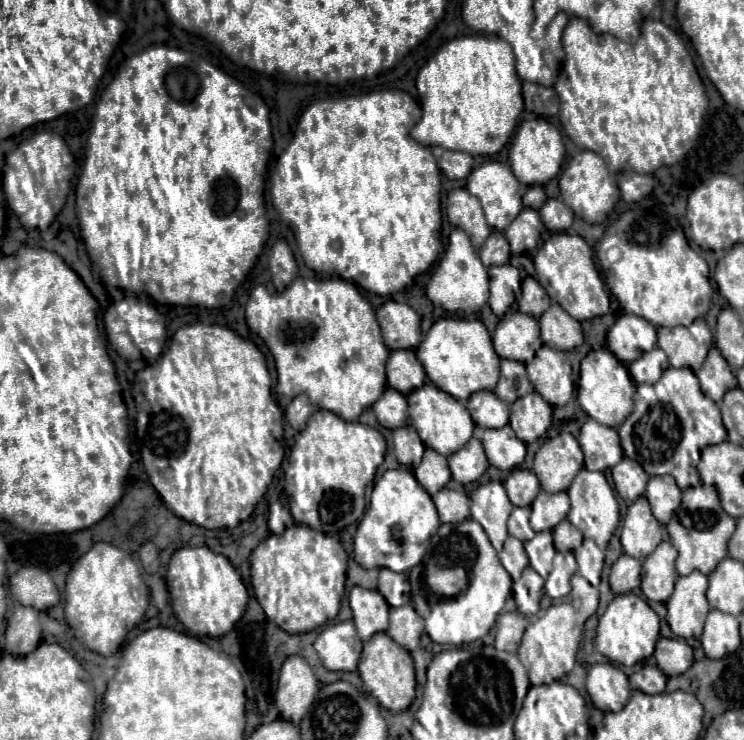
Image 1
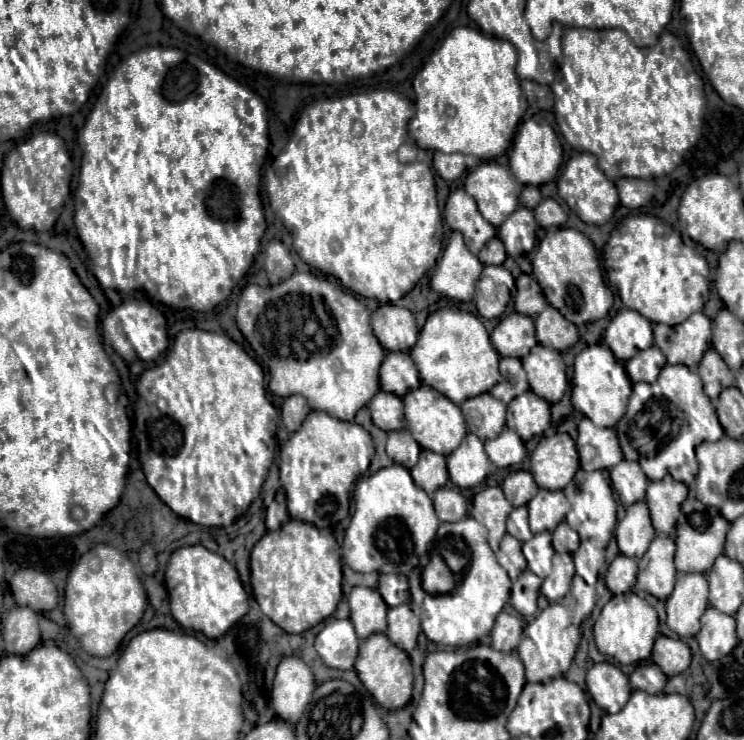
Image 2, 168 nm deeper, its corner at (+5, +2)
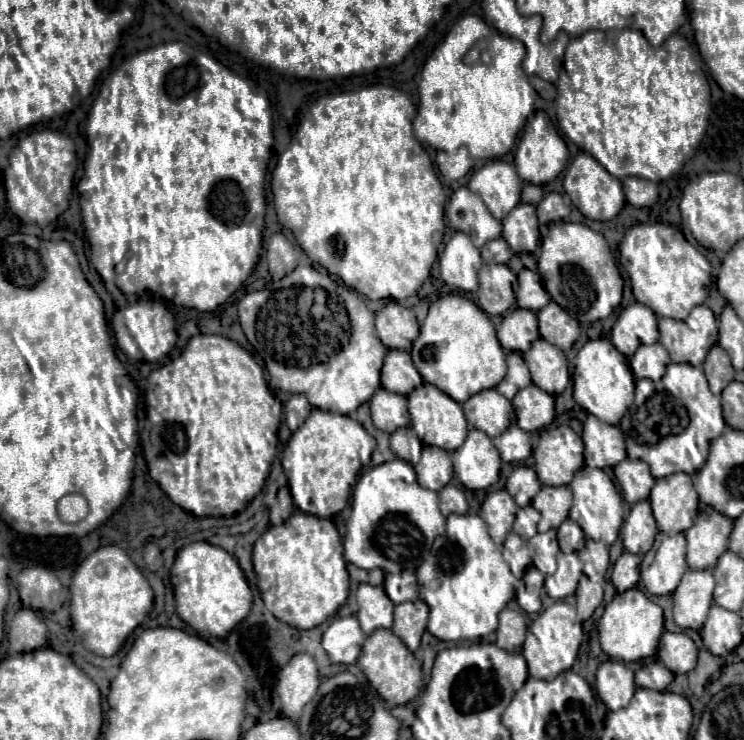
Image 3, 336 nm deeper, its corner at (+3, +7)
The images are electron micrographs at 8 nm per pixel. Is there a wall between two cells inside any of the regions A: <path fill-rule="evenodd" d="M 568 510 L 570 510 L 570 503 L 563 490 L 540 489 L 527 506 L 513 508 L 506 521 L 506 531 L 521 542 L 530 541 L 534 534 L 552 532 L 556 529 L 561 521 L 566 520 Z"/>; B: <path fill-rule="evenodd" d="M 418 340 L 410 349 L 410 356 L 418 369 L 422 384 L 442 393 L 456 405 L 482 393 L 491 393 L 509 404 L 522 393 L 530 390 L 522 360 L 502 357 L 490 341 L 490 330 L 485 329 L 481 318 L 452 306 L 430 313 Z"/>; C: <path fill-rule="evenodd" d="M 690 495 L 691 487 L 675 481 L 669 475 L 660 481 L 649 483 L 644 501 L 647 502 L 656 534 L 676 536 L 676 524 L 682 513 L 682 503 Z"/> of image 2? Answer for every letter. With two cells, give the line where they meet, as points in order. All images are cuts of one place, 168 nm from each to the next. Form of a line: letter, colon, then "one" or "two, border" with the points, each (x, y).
A: two, border (526, 506), (529, 528), (534, 533)
B: two, border (501, 356), (498, 362), (501, 378), (490, 391)
C: one

